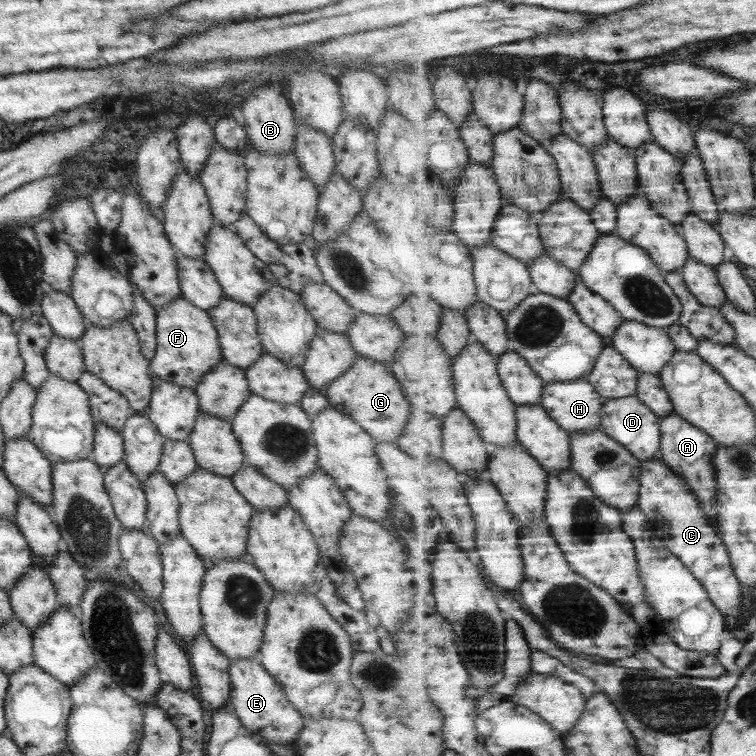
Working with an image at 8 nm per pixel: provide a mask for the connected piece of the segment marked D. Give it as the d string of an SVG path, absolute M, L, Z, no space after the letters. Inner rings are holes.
M630 396L626 399L607 399L605 408L603 408L603 418L603 430L629 448L634 456L640 458L641 462L661 456L663 418L642 402L638 396Z

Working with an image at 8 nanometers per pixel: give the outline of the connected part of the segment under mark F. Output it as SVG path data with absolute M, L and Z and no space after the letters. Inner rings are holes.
M182 296L156 311L156 339L156 356L149 361L149 370L160 381L194 390L206 372L223 361L212 318Z

